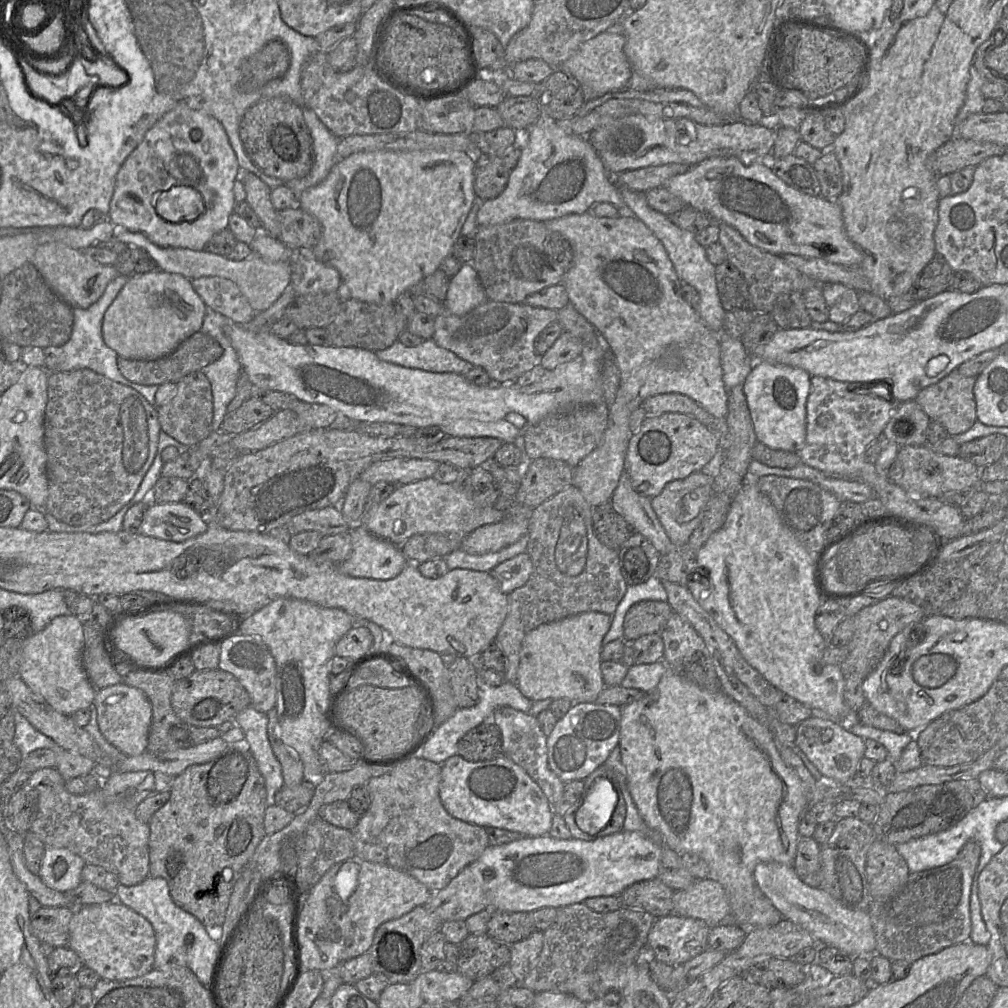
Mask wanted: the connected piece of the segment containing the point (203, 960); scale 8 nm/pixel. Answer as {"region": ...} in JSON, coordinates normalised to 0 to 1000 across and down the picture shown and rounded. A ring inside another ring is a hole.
{"region":[[[147,869],[143,874],[133,879],[124,879],[119,876],[114,883],[114,892],[141,908],[151,918],[155,930],[153,961],[163,963],[176,957],[184,958],[194,967],[200,977],[208,977],[217,937],[207,929],[203,919],[194,910],[173,896],[163,871]]]}

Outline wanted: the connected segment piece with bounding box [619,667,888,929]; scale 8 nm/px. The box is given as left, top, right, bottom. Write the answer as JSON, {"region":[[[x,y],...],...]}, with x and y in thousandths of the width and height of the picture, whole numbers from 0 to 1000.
{"region":[[[664,662],[657,671],[654,679],[647,686],[642,687],[640,691],[616,701],[614,740],[617,756],[622,765],[623,782],[636,812],[645,822],[656,828],[657,839],[662,839],[675,849],[680,847],[690,847],[701,856],[703,861],[702,871],[715,877],[722,888],[725,901],[724,910],[727,916],[740,922],[764,920],[777,913],[775,906],[751,879],[747,865],[750,858],[756,855],[787,858],[791,838],[795,830],[792,825],[792,818],[795,812],[807,798],[812,796],[823,796],[829,799],[837,794],[850,794],[853,797],[867,798],[873,801],[878,795],[879,788],[881,787],[877,783],[867,781],[861,775],[855,781],[843,781],[835,777],[824,777],[818,773],[810,774],[806,787],[800,786],[800,778],[798,778],[793,770],[780,759],[774,750],[771,740],[769,739],[768,730],[760,718],[746,711],[736,699],[719,688],[705,688],[697,685]]]}

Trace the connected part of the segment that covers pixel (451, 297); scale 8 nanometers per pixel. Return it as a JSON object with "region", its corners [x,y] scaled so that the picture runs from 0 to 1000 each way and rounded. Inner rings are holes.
{"region":[[[467,261],[459,262],[455,270],[447,275],[441,307],[450,313],[460,313],[484,298],[474,272]]]}

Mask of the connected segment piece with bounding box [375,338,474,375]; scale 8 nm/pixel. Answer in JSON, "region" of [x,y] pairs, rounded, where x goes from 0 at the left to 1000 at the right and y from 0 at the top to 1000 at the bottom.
{"region":[[[429,335],[412,344],[402,343],[394,337],[387,344],[372,350],[379,358],[431,370],[459,372],[470,364],[451,350],[435,343]]]}

